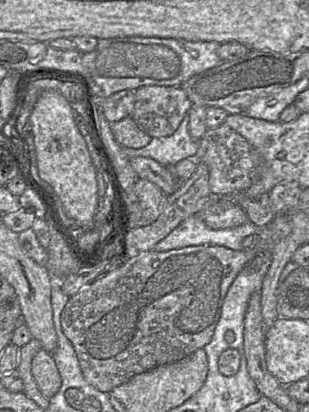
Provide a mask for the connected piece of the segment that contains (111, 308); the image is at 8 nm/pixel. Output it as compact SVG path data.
M277 215L275 219L264 228L258 231L257 242L254 247L236 251L225 246L199 245L187 246L165 252L154 250L142 252L135 259L132 259L118 268L109 271L104 276L99 276L92 283L84 286L78 293L71 296L61 314L62 329L66 337L71 341L75 349L79 365L85 380L102 392L109 393L117 386L125 383L133 376L152 370L156 367L167 365L179 361L196 350L207 345L213 336L216 325L221 316L223 301L232 282L237 275L262 251L271 252L272 247L284 237L292 233L291 216Z

